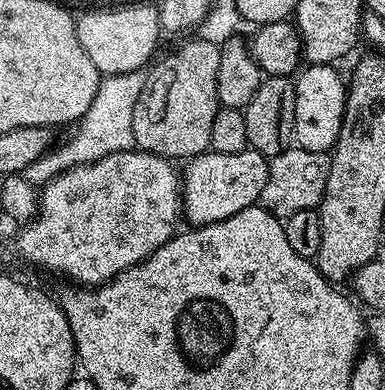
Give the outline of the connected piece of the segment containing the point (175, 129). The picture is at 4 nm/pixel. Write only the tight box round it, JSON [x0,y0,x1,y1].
[132,39,219,159]

